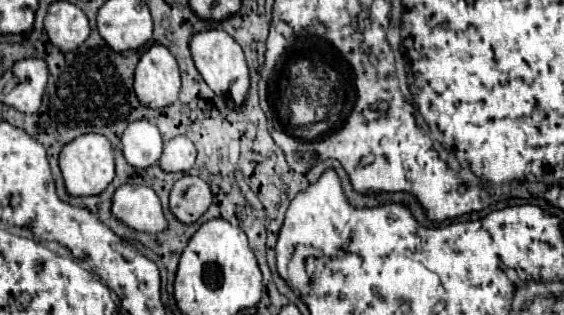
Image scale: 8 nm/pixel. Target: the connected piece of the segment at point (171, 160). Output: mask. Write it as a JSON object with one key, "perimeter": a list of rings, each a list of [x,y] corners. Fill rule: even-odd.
{"perimeter":[[[176,136],[166,142],[160,166],[164,172],[188,172],[196,160],[196,146],[188,136]]]}

